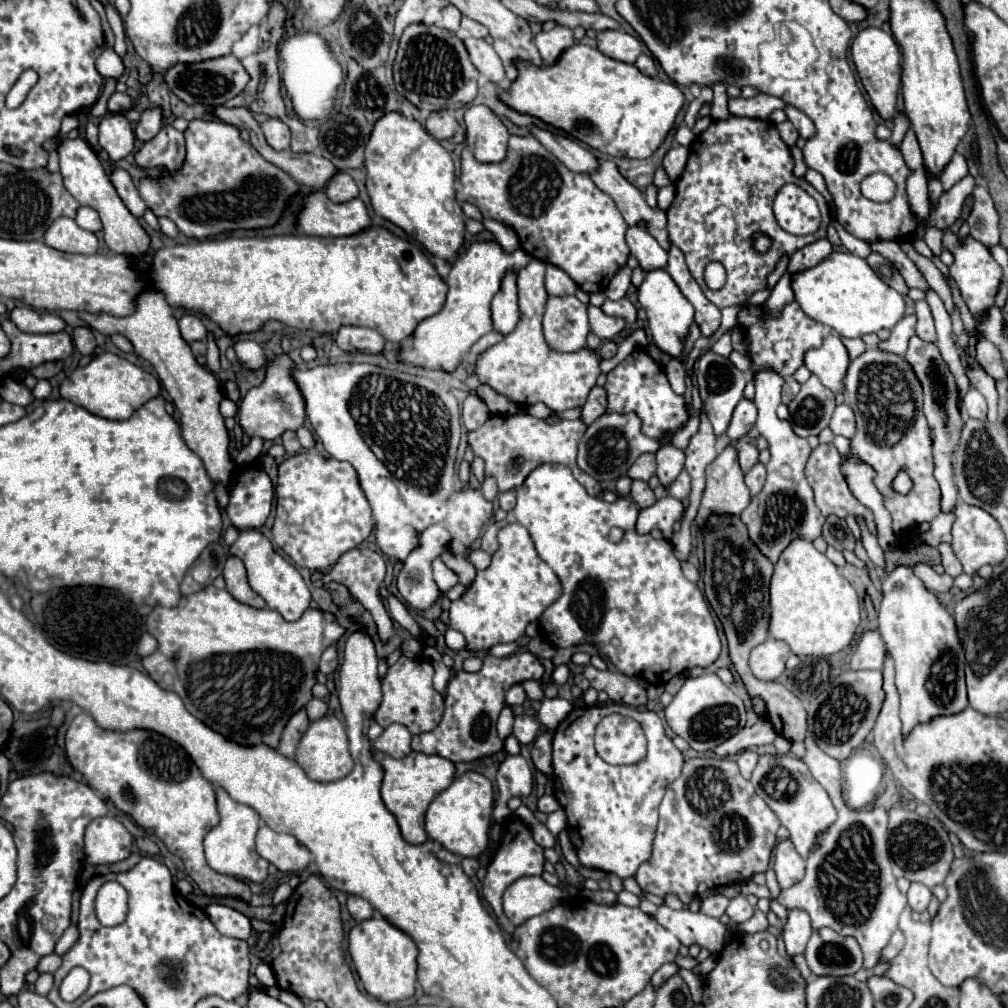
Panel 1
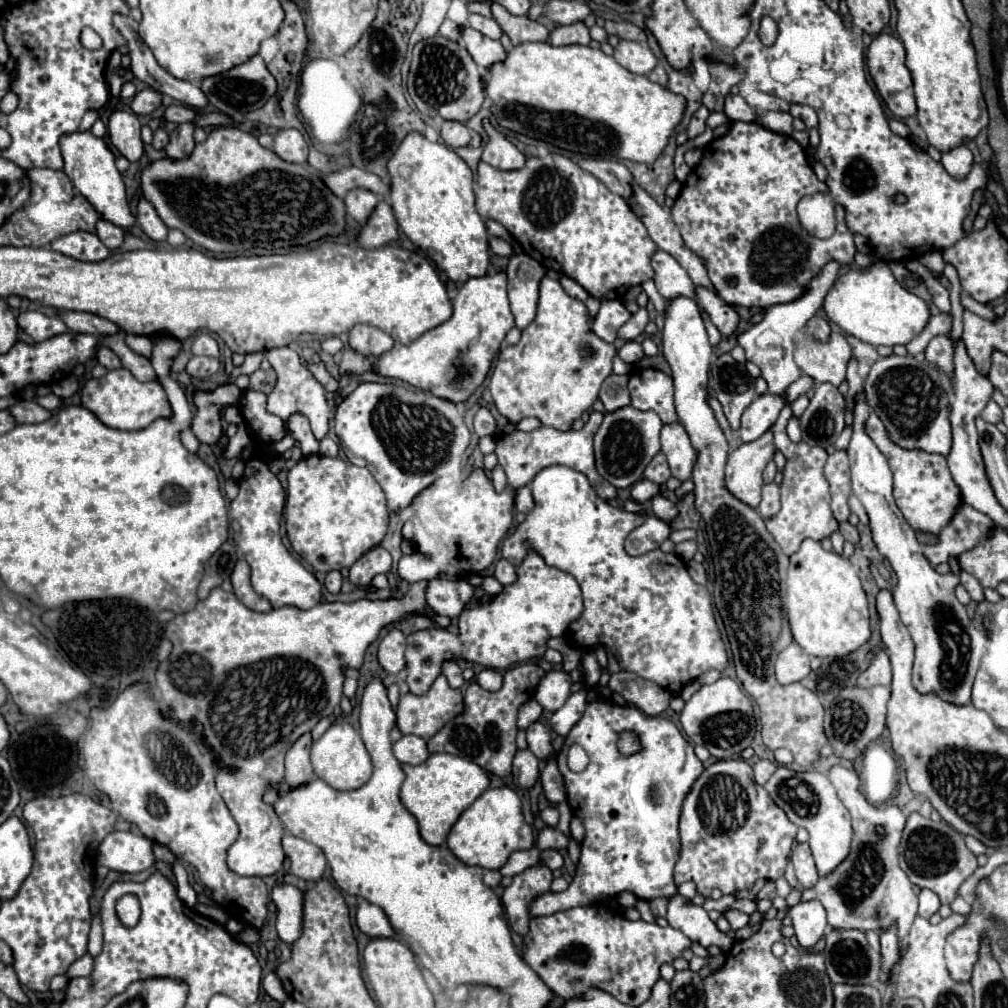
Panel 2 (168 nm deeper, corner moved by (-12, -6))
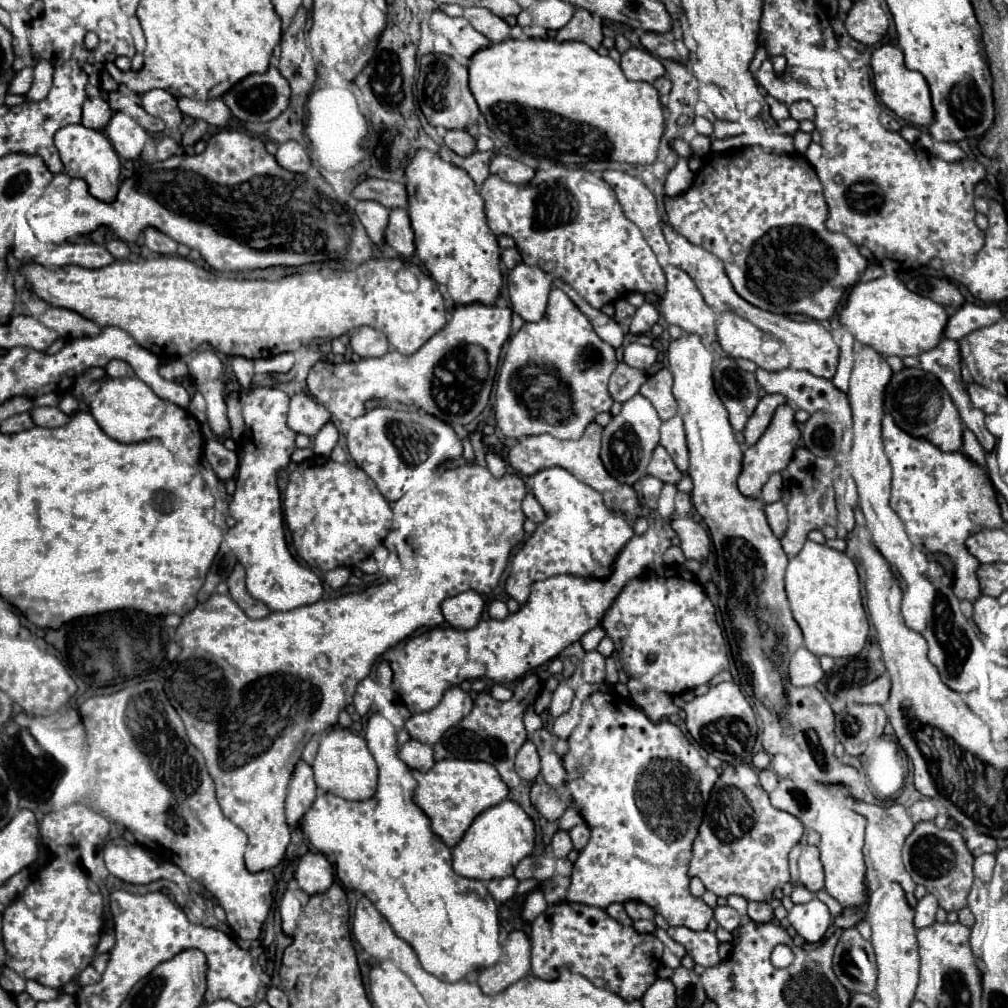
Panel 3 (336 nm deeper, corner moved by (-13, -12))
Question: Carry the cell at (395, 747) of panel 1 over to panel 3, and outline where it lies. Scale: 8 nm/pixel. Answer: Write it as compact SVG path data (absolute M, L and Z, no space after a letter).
M408 740L404 746L398 750L398 758L416 770L430 770L434 766L434 752L430 744L418 742L418 740Z

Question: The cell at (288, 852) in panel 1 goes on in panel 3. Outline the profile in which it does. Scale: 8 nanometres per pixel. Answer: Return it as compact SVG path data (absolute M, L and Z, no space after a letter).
M308 850L296 862L294 878L302 890L308 894L326 890L334 882L334 867L322 852Z

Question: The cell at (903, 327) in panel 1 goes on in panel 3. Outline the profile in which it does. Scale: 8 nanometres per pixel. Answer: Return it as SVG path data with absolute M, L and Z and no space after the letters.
M964 304L958 308L944 326L944 338L950 340L960 340L966 334L970 334L976 328L988 326L1000 318L1000 308L998 306L976 306L976 304Z

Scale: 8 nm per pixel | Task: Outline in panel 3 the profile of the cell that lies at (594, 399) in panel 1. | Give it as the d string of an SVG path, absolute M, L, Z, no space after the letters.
M618 364L608 382L608 394L614 402L624 404L634 398L640 386L646 382L646 372L638 368L630 368L626 364Z

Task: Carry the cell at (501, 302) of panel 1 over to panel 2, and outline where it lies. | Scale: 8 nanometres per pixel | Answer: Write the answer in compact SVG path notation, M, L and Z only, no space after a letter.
M515 254L507 264L507 292L519 330L533 322L537 314L539 282L543 276L545 268L527 254Z

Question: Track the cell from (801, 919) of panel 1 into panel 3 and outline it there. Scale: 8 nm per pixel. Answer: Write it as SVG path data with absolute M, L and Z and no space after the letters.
M814 898L808 904L798 904L788 912L788 922L804 938L804 942L820 942L832 922L832 916L824 902Z

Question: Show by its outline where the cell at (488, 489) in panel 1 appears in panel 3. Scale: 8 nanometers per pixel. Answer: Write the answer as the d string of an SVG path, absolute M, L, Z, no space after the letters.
M488 454L488 470L494 478L502 478L506 474L506 462L494 454Z

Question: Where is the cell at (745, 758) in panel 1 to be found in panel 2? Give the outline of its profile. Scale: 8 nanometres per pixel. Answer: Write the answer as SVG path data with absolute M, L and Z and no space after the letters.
M759 760L759 762L753 766L755 782L757 782L757 784L765 784L765 782L771 778L773 770L777 770L777 766L775 766L773 762L769 762L769 760Z

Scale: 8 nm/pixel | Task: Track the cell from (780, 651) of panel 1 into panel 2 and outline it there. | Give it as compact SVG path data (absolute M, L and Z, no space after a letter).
M797 642L789 644L775 660L775 676L781 684L793 684L803 680L811 672L811 656L797 646Z

